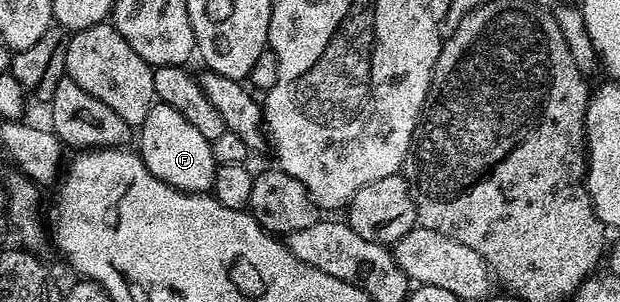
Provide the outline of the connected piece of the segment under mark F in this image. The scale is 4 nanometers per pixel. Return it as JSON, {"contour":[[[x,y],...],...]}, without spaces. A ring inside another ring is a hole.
{"contour":[[[156,103],[138,129],[137,140],[138,136],[137,151],[143,158],[143,164],[161,182],[173,186],[178,192],[206,193],[210,189],[217,167],[211,141],[205,139],[189,122],[185,122],[177,110],[168,104]]]}

